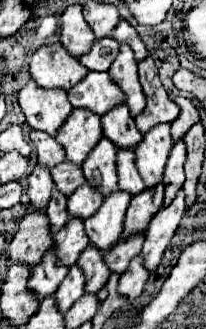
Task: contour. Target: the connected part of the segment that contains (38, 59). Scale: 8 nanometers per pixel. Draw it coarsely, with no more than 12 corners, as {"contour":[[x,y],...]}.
{"contour":[[60,43],[40,47],[30,75],[42,89],[80,83],[88,69]]}

